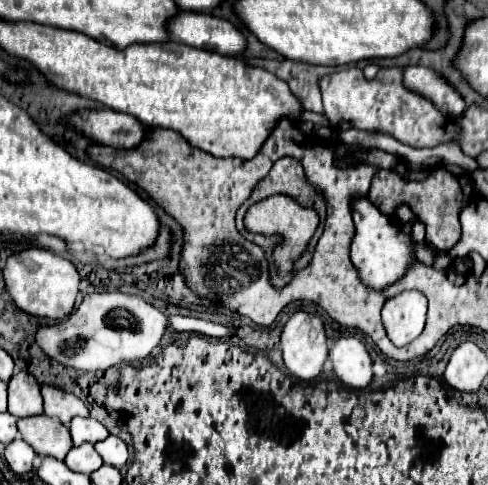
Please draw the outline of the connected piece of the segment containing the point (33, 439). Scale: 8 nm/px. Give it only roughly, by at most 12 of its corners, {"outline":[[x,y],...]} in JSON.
{"outline":[[45,413],[19,419],[37,455],[65,459],[69,429]]}

